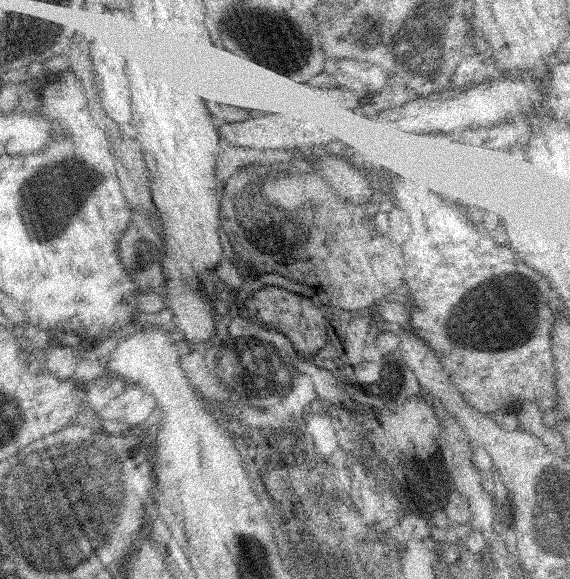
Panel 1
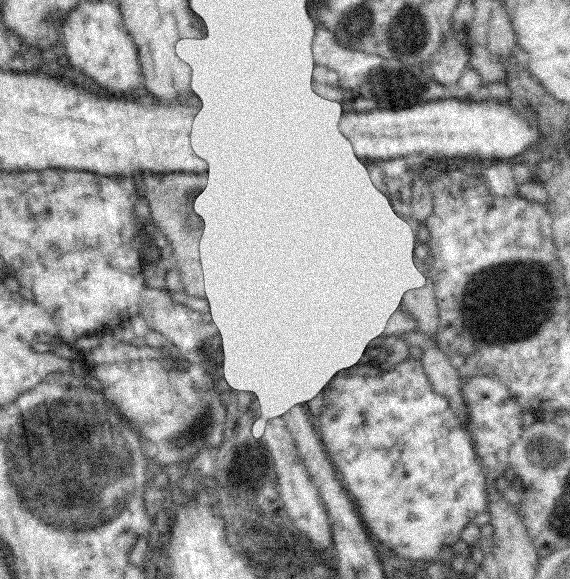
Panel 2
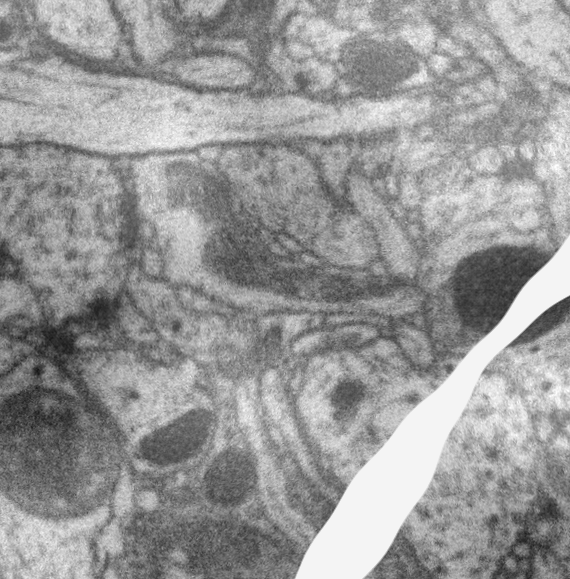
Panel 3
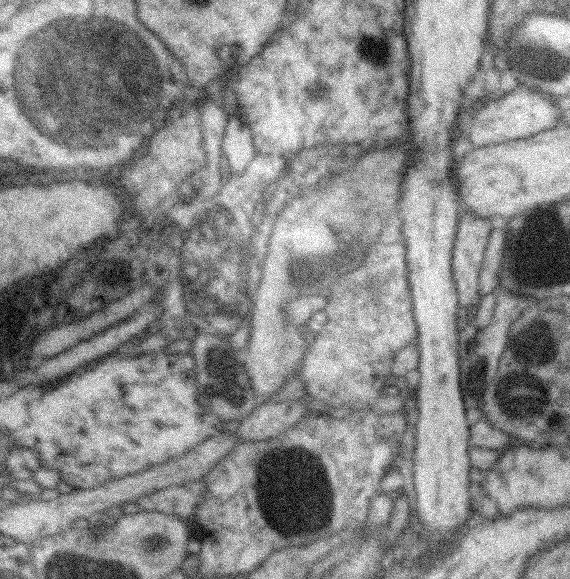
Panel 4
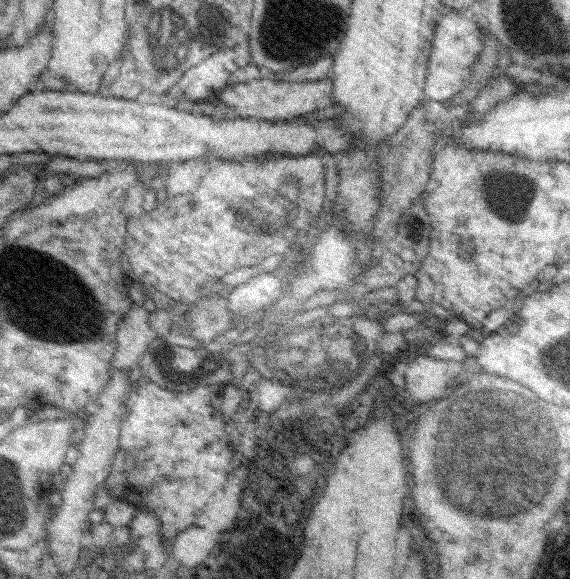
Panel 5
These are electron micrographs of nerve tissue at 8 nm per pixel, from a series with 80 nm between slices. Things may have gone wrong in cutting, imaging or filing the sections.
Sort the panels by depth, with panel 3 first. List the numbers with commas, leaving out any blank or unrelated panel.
3, 2, 4, 5, 1

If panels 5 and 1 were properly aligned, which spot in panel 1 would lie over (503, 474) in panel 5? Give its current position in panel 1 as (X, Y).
(54, 530)

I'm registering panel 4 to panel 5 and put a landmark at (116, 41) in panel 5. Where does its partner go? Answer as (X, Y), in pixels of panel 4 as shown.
(515, 453)

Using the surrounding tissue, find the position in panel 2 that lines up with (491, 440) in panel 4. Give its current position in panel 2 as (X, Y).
(455, 65)

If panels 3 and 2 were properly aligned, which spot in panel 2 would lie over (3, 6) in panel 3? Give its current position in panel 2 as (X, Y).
(21, 28)

